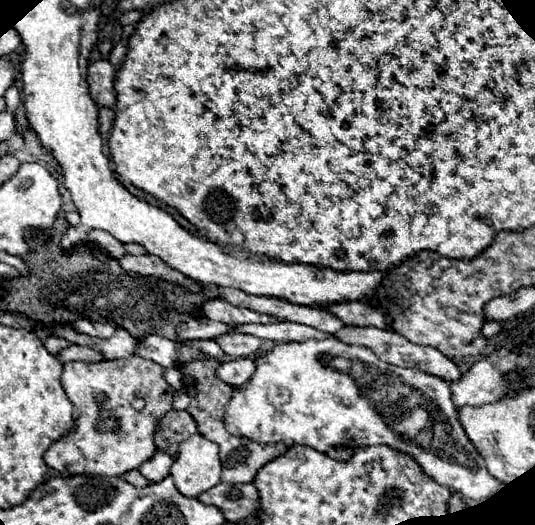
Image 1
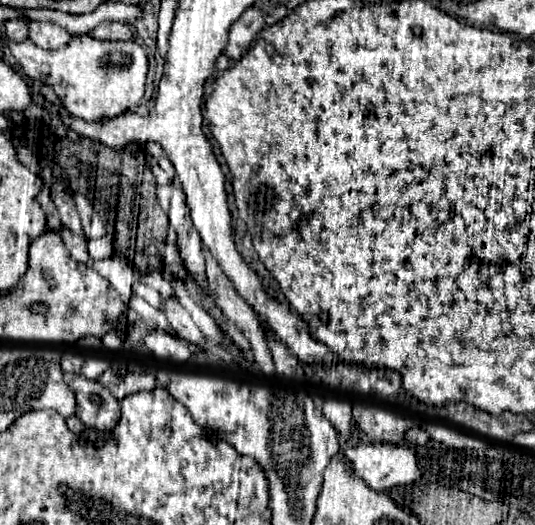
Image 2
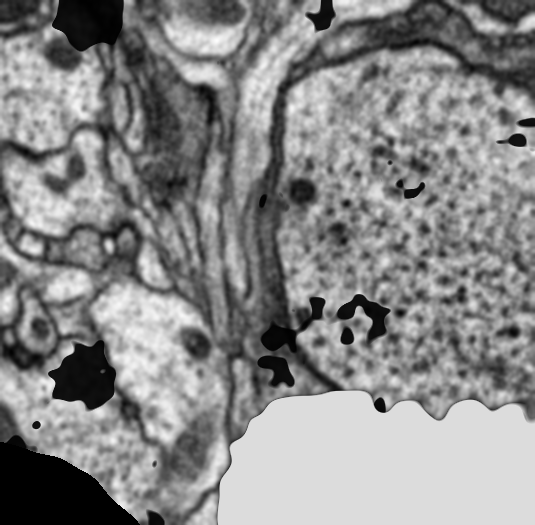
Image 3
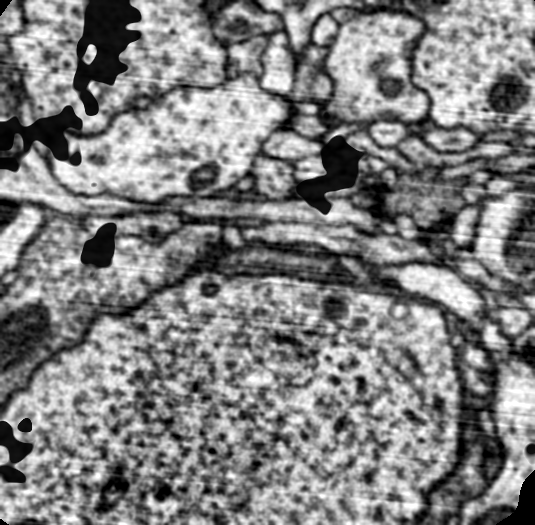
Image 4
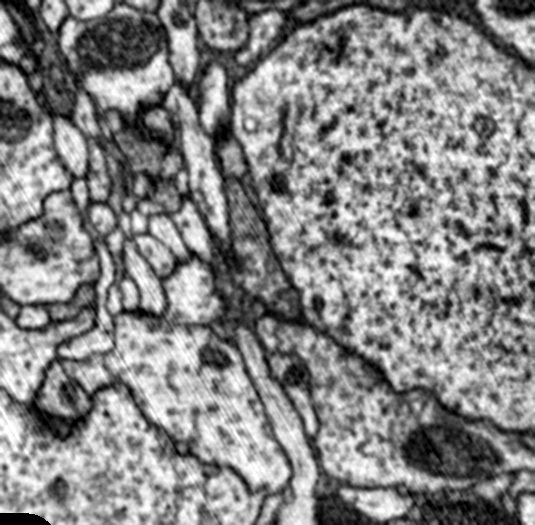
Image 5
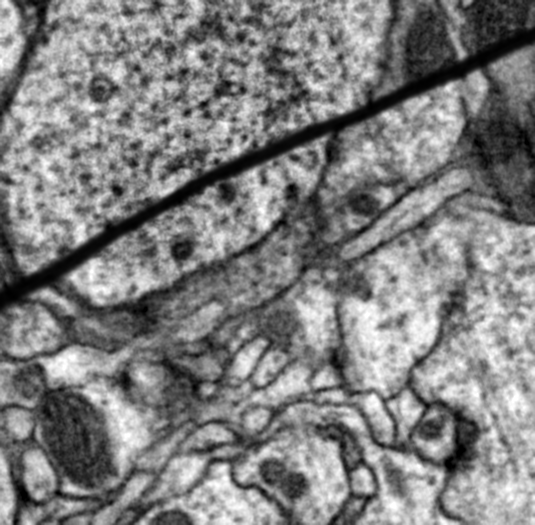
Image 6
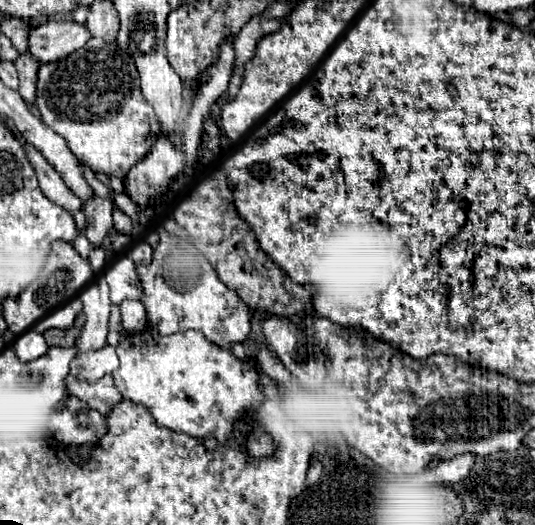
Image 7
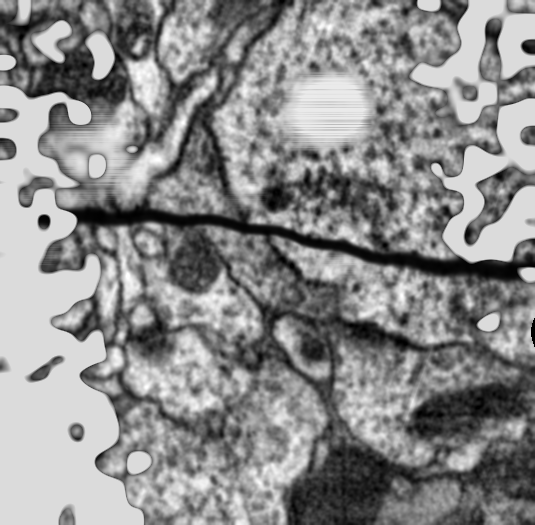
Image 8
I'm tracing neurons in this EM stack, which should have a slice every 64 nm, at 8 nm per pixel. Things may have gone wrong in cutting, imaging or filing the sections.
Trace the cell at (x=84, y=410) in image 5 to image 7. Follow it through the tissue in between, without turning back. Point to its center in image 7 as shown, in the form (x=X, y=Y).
(x=73, y=421)

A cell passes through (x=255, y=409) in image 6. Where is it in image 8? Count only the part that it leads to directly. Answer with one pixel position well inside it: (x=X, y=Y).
(x=109, y=242)

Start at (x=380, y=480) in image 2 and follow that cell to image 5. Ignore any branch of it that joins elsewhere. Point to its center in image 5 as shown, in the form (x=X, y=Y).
(x=381, y=506)

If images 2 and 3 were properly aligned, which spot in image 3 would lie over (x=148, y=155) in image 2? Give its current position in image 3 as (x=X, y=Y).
(x=214, y=106)

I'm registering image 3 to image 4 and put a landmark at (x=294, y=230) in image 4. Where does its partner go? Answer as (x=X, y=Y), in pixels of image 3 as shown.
(x=231, y=241)

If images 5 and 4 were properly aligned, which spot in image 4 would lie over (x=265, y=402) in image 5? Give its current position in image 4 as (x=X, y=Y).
(x=144, y=197)

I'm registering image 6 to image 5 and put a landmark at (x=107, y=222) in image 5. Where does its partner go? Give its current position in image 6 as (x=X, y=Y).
(x=253, y=418)

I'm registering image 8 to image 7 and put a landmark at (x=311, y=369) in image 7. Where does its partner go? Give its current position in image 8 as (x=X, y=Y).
(x=319, y=367)

